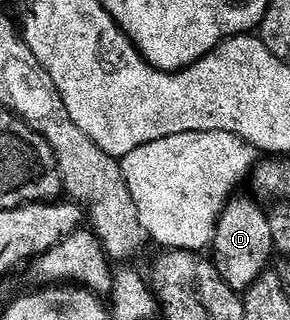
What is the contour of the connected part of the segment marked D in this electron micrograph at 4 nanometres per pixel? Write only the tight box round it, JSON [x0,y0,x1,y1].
[210,197,274,293]

